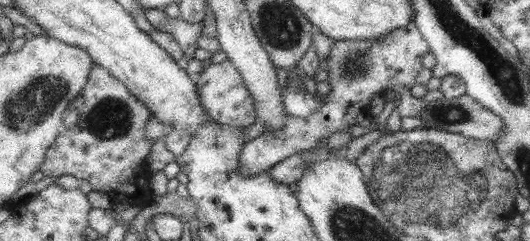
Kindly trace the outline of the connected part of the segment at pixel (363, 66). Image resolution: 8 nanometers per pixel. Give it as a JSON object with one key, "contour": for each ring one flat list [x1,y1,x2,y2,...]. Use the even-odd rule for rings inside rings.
{"contour":[[413,22,405,28,397,28,389,32,379,41,333,41,327,61,327,85,329,94,321,97,320,107,308,117,297,118,287,115,282,127,274,133,261,133,256,138,244,143,244,148,238,156,238,171,242,175,254,175,267,172,269,168,281,162,284,158,300,152,314,149,322,138,332,140,340,130,349,128,355,123,359,114,369,115,367,105,375,94,383,94,385,90,392,90,393,86,401,85,411,89,415,84,415,76,421,70,421,56,430,52,428,41,420,35]]}

